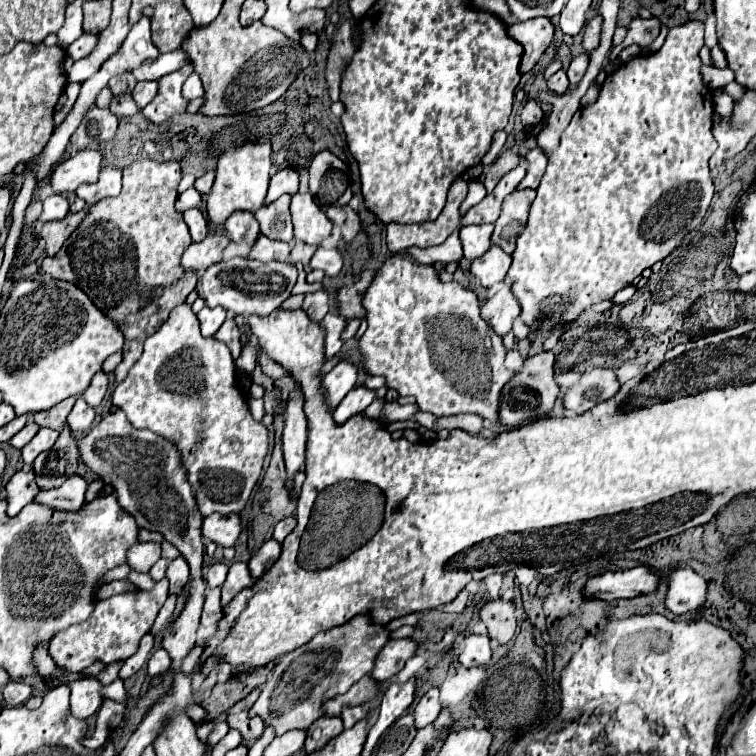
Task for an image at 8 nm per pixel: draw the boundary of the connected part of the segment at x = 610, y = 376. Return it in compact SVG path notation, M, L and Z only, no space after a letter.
M594 368L584 372L580 382L566 392L564 406L570 412L584 414L596 404L612 398L612 394L616 396L618 390L620 390L620 382L612 370Z

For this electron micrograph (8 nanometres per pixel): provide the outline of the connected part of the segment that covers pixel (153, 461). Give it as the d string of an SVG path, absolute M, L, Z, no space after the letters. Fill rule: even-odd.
M122 410L110 412L100 424L90 428L88 434L82 438L78 436L80 444L80 456L84 464L98 474L106 484L114 488L114 494L128 510L134 514L140 528L156 530L166 536L170 544L174 544L182 556L190 564L190 598L186 608L182 610L180 618L172 622L168 630L162 634L162 646L172 654L172 672L178 672L184 658L196 644L196 628L200 622L202 606L204 606L204 590L206 584L200 580L200 568L202 568L202 556L204 556L204 544L202 544L202 514L196 510L192 488L186 480L186 470L180 468L180 454L176 446L166 442L166 450L162 448L162 440L154 442L152 438L140 436L140 430L136 430L126 414Z

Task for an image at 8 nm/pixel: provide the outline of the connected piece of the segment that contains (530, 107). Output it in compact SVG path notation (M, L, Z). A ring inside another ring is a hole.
M528 100L528 102L524 104L524 108L522 108L522 114L520 114L520 118L522 118L522 122L524 122L526 126L536 126L536 124L540 124L542 116L544 116L544 112L542 112L542 108L540 108L540 104L538 104L536 100Z

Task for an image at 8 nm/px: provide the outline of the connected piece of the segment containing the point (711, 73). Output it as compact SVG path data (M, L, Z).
M702 66L704 80L710 88L724 88L734 80L734 72L730 68L716 68L716 66Z

